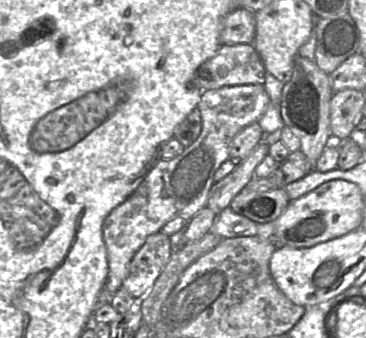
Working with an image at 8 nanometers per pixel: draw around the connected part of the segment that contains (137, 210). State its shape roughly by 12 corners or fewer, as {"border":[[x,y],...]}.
{"border":[[263,85],[203,91],[198,138],[162,157],[103,222],[110,303],[149,235],[206,206]]}

